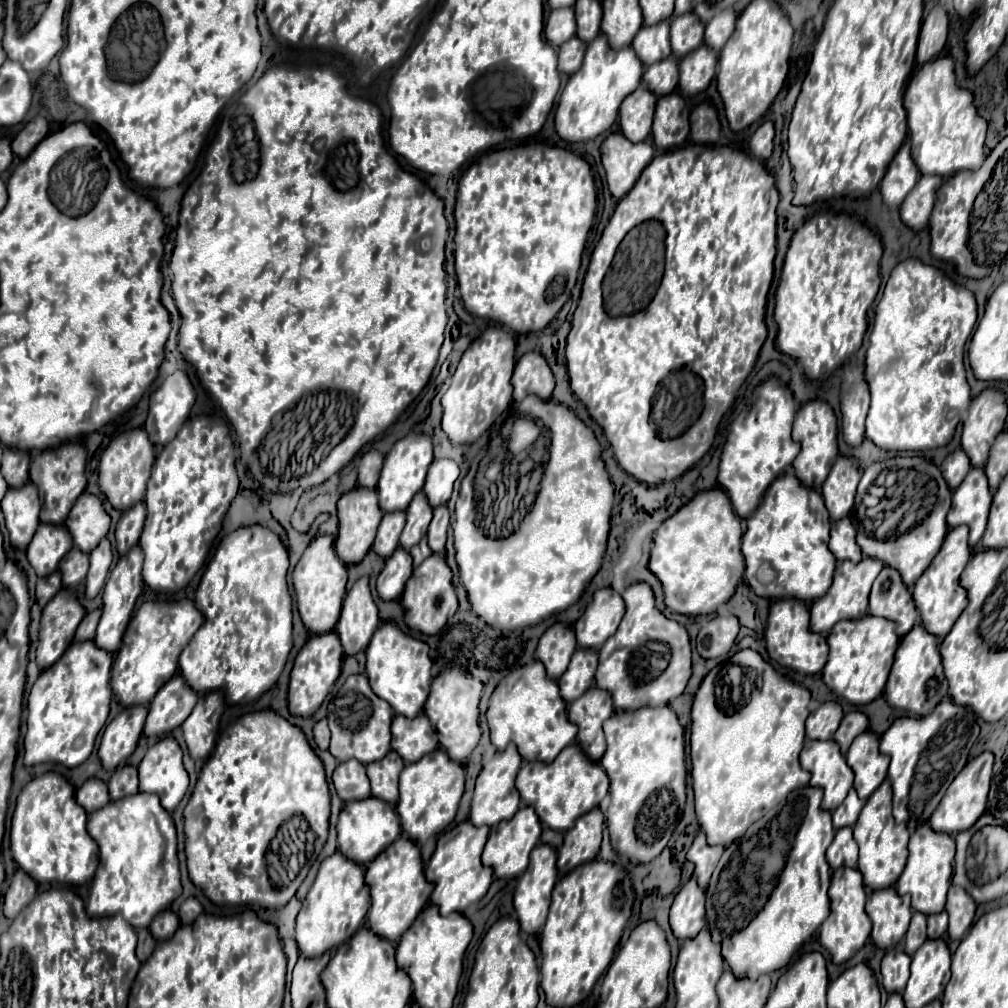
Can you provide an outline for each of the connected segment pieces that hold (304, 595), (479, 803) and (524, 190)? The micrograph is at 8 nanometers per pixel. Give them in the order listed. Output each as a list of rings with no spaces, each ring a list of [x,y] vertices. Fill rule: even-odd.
[[[329,534],[315,536],[305,552],[301,554],[297,566],[293,568],[293,588],[297,598],[297,610],[301,614],[303,624],[313,634],[331,632],[339,620],[341,602],[345,596],[347,584],[347,568],[335,554],[335,540]]]
[[[509,744],[505,750],[495,752],[495,756],[483,766],[481,774],[477,776],[475,794],[471,802],[471,816],[469,816],[469,820],[475,826],[493,826],[499,820],[509,820],[517,812],[517,808],[521,806],[521,798],[513,782],[519,766],[521,766],[521,756],[519,752],[515,752],[515,744]]]
[[[523,144],[487,152],[473,162],[459,180],[455,204],[455,270],[457,282],[461,280],[459,292],[465,308],[475,316],[497,320],[519,334],[545,328],[561,310],[571,284],[577,280],[587,232],[595,216],[595,200],[589,164],[565,148]]]

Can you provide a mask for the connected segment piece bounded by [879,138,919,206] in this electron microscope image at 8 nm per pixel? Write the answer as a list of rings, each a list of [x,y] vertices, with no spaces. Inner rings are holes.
[[[905,138],[905,142],[889,162],[887,172],[881,180],[879,190],[881,190],[883,202],[887,206],[899,206],[903,198],[909,194],[909,190],[915,186],[917,178],[919,178],[919,170],[915,168],[909,156],[909,140]]]

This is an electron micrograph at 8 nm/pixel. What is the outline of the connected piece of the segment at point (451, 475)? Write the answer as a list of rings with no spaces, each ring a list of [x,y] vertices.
[[[439,458],[431,462],[431,468],[427,472],[427,480],[423,486],[425,496],[429,498],[429,504],[435,508],[435,504],[445,504],[453,492],[453,482],[459,476],[459,466],[451,458]]]

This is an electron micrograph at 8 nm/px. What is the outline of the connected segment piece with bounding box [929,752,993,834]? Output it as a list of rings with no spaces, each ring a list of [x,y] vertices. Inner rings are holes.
[[[981,752],[973,760],[965,764],[965,768],[955,776],[955,780],[949,784],[945,796],[941,798],[937,810],[929,818],[929,824],[935,832],[947,832],[947,834],[957,834],[961,830],[967,830],[975,824],[975,820],[985,812],[987,808],[987,794],[993,778],[993,754],[991,752]]]

